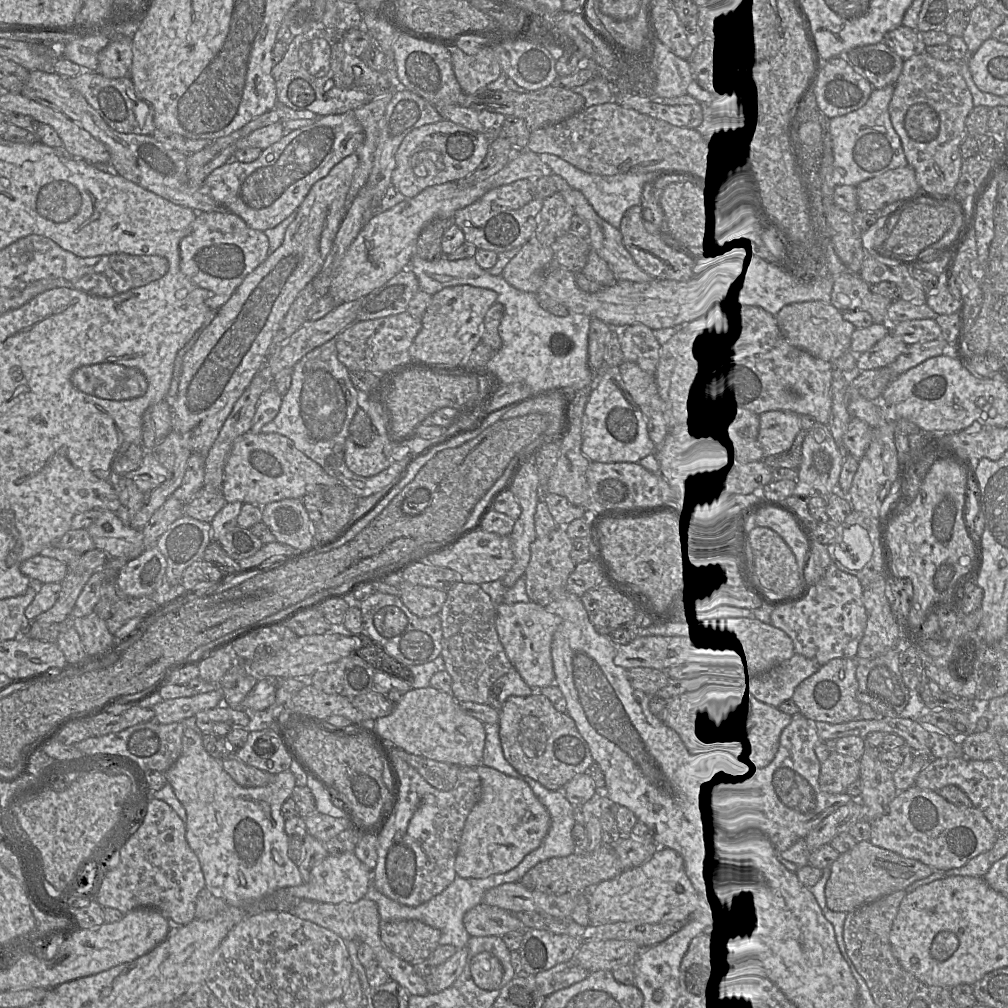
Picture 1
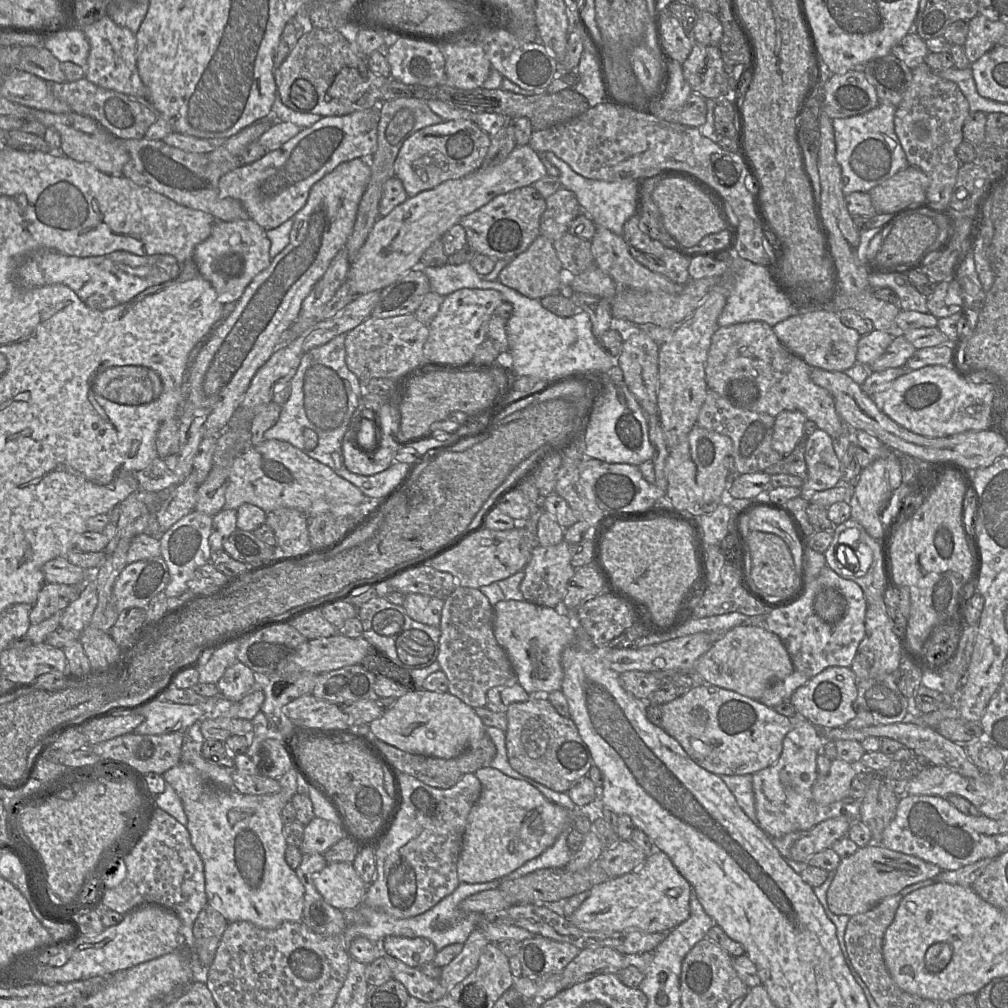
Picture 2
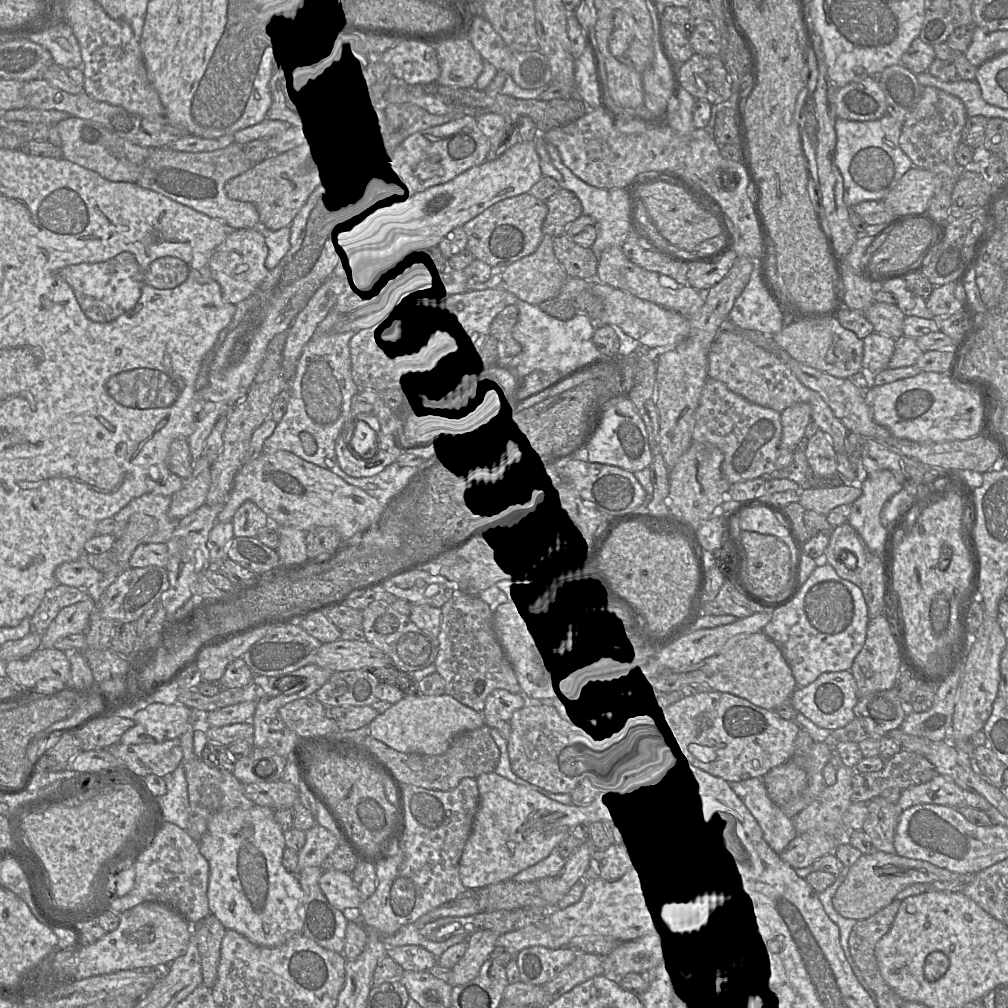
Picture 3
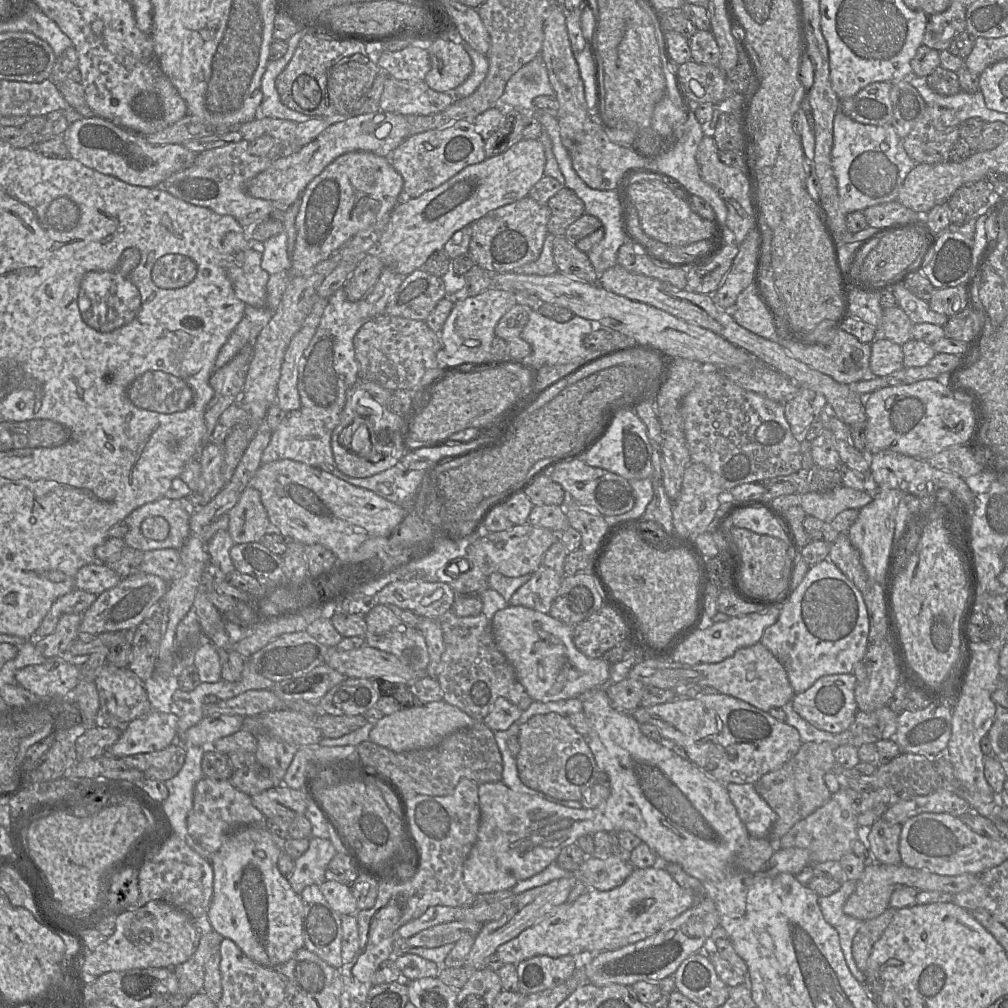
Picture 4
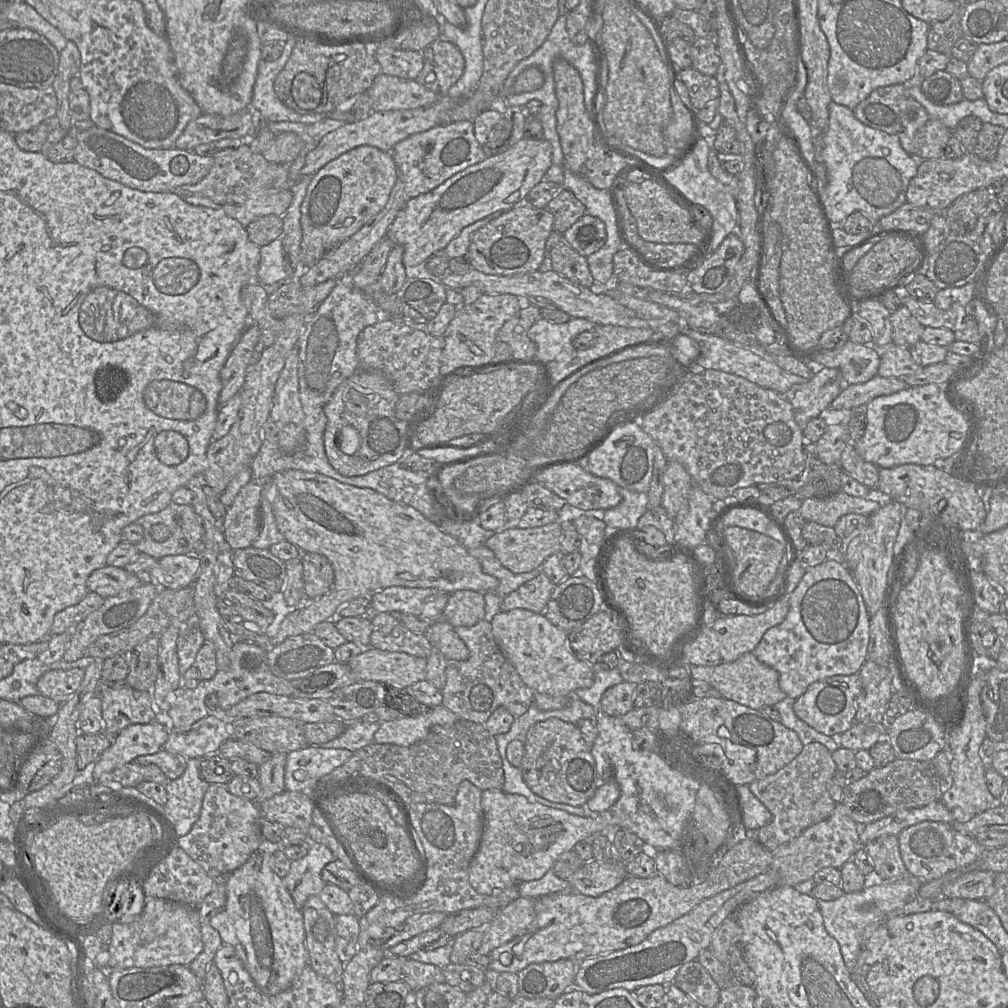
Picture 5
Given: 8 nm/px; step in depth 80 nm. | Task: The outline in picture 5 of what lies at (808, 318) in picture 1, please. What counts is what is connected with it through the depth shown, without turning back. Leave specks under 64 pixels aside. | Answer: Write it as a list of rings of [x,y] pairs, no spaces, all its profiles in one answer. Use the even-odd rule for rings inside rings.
[[[846,340],[841,346],[823,350],[814,357],[814,367],[838,369],[850,385],[869,381],[878,374],[880,355],[872,345]]]

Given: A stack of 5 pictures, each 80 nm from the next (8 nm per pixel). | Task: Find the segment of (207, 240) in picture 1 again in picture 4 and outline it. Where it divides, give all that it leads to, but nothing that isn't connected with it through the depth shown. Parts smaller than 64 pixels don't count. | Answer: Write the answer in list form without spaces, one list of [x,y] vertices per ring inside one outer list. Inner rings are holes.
[[[253,243],[252,248],[228,255],[220,261],[238,299],[254,307],[264,307],[267,302],[270,274],[261,267],[262,245]]]

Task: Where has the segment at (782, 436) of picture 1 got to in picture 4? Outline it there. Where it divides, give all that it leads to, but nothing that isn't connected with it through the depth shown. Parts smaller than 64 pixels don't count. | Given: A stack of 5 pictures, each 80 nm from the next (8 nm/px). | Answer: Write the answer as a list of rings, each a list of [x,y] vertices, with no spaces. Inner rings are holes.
[[[801,387],[798,394],[784,404],[785,417],[792,434],[799,441],[806,439],[806,433],[813,421],[820,420],[820,415],[827,405],[825,396],[809,388]]]

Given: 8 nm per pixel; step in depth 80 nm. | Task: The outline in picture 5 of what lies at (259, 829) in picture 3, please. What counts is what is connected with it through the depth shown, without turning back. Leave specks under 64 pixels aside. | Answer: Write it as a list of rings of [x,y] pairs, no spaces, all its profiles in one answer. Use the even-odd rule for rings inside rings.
[[[264,839],[264,843],[248,860],[226,877],[226,905],[210,920],[211,926],[219,932],[222,941],[235,948],[257,987],[267,995],[276,995],[288,989],[309,964],[302,910],[296,906],[283,879],[275,874],[270,866],[272,854],[278,849],[282,848],[278,848],[278,845],[269,845]]]

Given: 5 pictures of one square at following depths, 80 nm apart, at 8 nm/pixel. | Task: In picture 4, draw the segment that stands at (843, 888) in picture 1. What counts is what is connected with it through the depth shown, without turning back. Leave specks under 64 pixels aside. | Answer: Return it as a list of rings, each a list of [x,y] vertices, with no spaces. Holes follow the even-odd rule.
[[[875,862],[864,868],[861,877],[856,881],[855,890],[843,906],[843,911],[848,916],[867,921],[877,917],[889,907],[891,894],[898,886],[910,886],[916,888],[918,891],[940,891],[957,894],[971,888],[976,881],[977,875],[973,874],[956,876],[939,875],[927,870],[911,868],[902,863],[898,865],[886,865]]]

